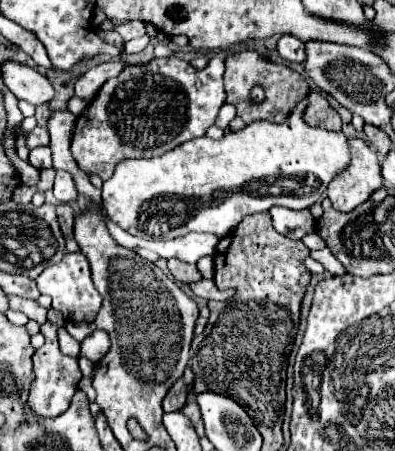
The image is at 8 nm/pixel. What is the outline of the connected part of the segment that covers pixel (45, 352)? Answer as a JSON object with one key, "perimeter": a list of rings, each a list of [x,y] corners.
{"perimeter":[[[45,322],[41,326],[41,334],[45,336],[45,344],[33,356],[35,380],[33,380],[33,386],[31,386],[31,392],[29,392],[29,406],[31,406],[31,410],[37,416],[53,418],[53,416],[63,414],[69,408],[71,398],[73,398],[73,394],[77,390],[77,384],[83,378],[83,374],[79,370],[77,358],[65,356],[65,354],[59,352],[59,346],[57,346],[57,326],[55,324]]]}

